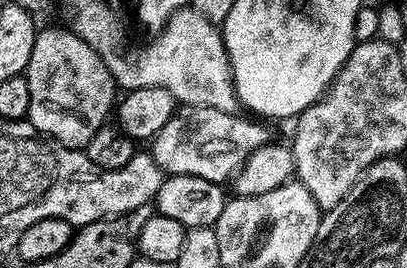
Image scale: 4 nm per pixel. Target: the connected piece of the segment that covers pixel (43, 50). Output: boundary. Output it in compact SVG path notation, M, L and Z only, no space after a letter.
M50 26L34 35L32 60L28 60L25 78L32 104L28 104L28 121L39 135L63 146L85 148L96 136L99 126L107 125L116 106L116 83L104 60L73 29Z

